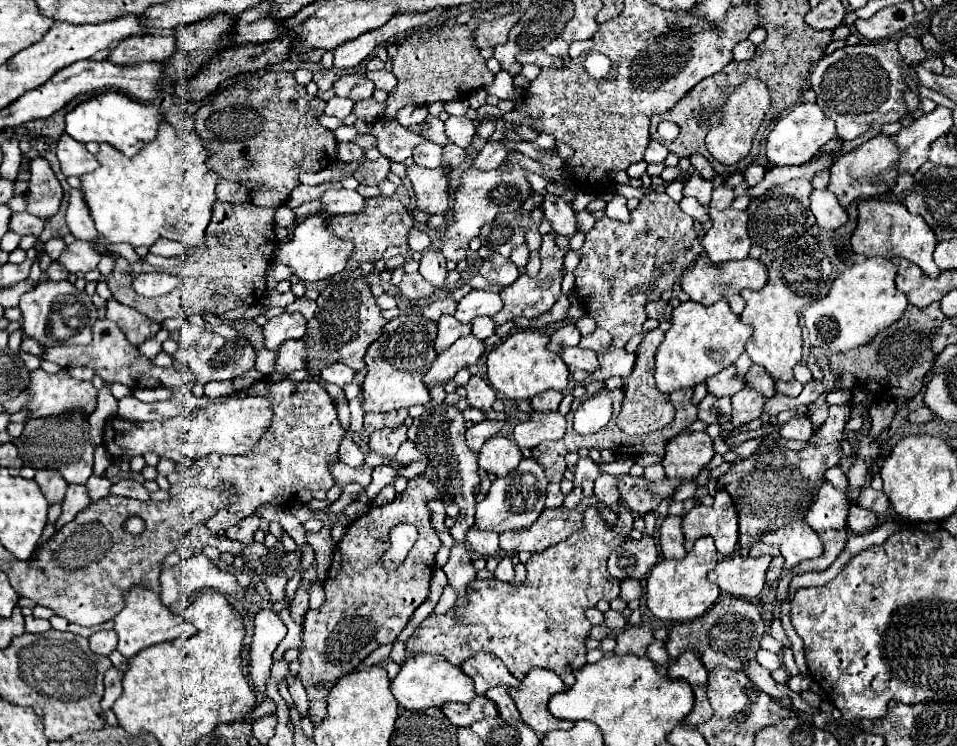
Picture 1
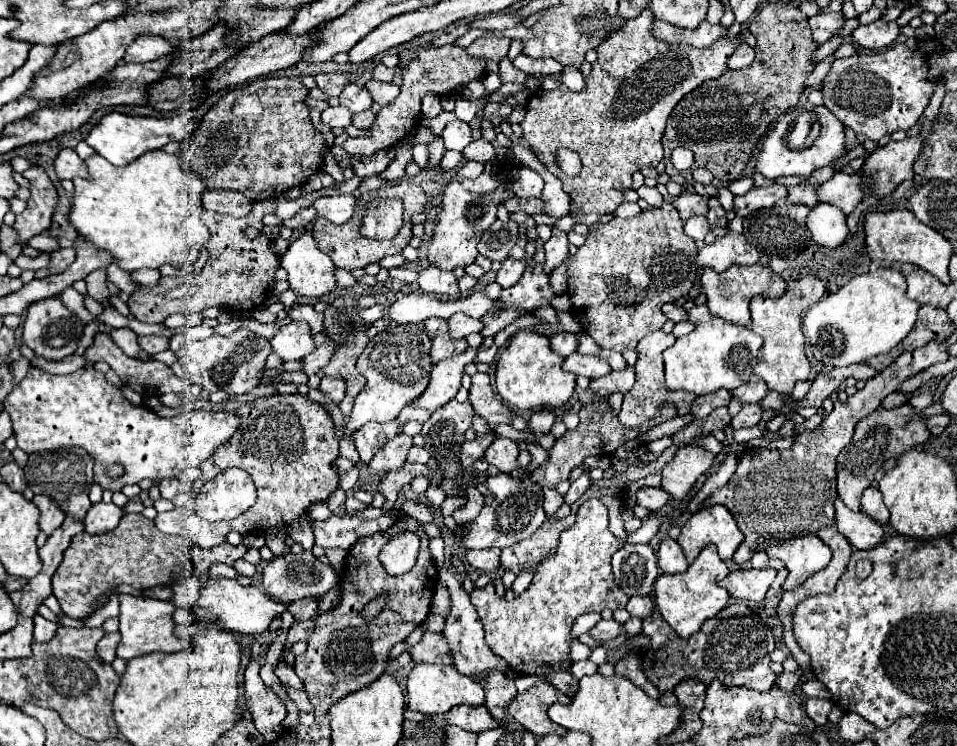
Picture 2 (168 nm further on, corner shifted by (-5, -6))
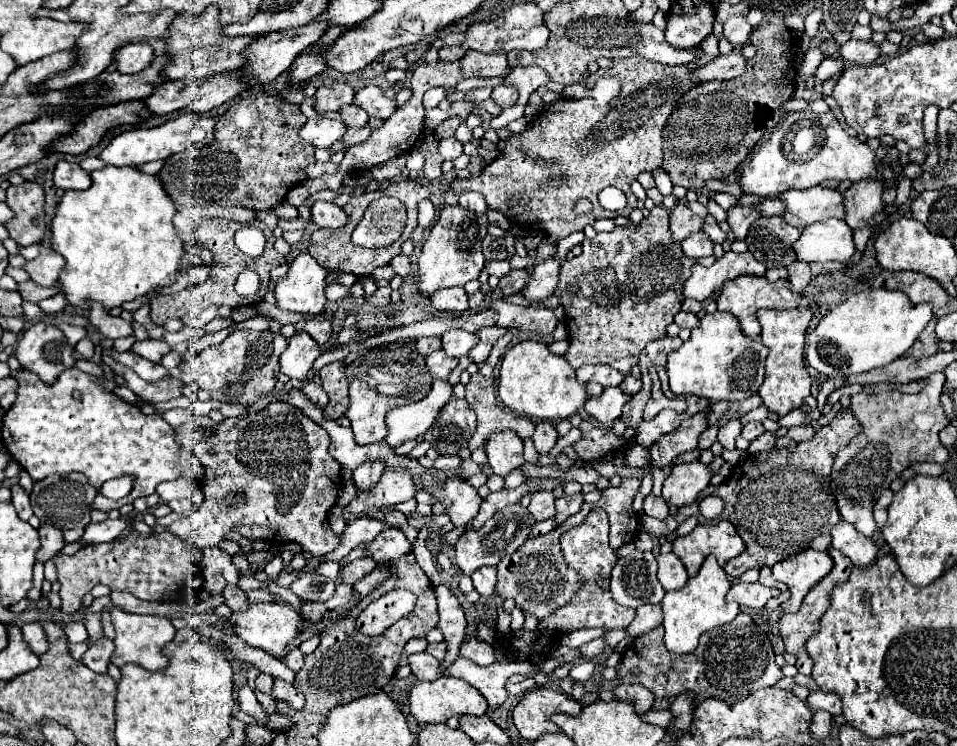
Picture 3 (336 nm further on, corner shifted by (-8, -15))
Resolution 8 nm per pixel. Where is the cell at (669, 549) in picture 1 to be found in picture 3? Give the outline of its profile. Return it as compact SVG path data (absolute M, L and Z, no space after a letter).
M674 553L658 555L658 581L664 591L676 591L686 585L688 573Z

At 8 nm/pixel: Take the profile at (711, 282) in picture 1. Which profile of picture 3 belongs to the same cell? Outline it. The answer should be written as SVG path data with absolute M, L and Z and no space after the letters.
M736 277L734 281L728 281L718 299L718 311L728 311L732 315L738 317L740 321L740 327L742 331L748 335L748 337L758 337L758 319L756 319L756 311L760 309L794 309L800 305L800 295L796 295L792 289L790 289L790 283L786 279L780 279L776 283L770 283L766 277Z

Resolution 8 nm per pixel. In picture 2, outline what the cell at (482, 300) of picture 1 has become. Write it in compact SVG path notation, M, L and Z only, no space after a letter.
M463 312L455 314L449 318L449 334L453 334L453 338L465 338L473 332L479 332L483 328L483 322L481 320L475 320Z

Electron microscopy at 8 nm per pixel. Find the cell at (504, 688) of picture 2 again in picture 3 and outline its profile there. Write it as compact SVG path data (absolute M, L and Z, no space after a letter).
M458 657L448 667L448 675L460 677L460 679L468 681L470 685L474 685L486 697L488 705L492 705L492 707L502 703L508 697L508 691L504 689L504 683L510 675L521 673L528 674L528 678L534 678L538 672L538 665L534 665L530 661L492 663L492 665L480 667L466 657Z

